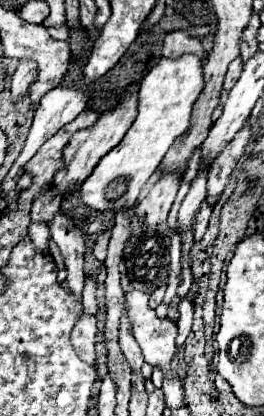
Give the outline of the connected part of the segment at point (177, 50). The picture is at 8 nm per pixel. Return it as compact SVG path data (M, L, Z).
M173 31L165 37L165 45L163 45L163 57L181 57L185 53L193 53L197 55L203 63L207 59L205 49L201 45L199 39L183 33L183 31Z

